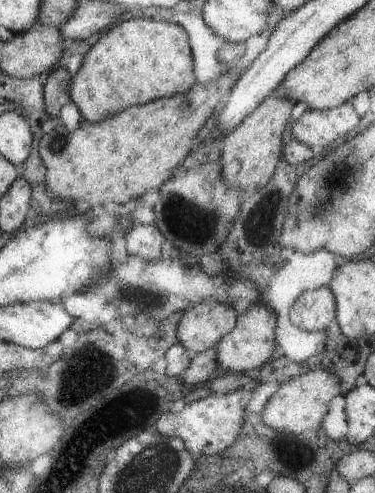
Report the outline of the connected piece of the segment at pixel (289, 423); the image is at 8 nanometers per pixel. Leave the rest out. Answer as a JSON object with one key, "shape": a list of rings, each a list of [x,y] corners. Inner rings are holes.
{"shape":[[[302,369],[297,376],[279,384],[262,407],[257,420],[273,431],[283,429],[297,435],[303,432],[313,433],[319,429],[321,419],[327,413],[328,403],[338,393],[339,377],[335,377],[331,371]]]}

